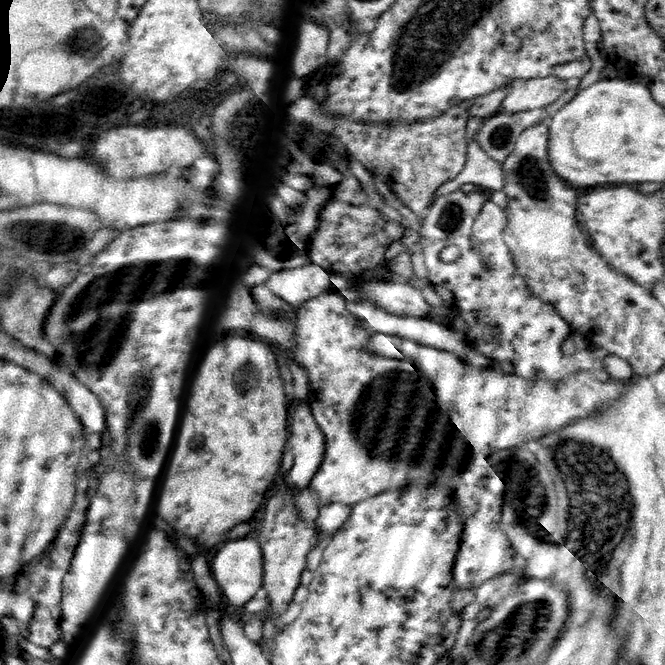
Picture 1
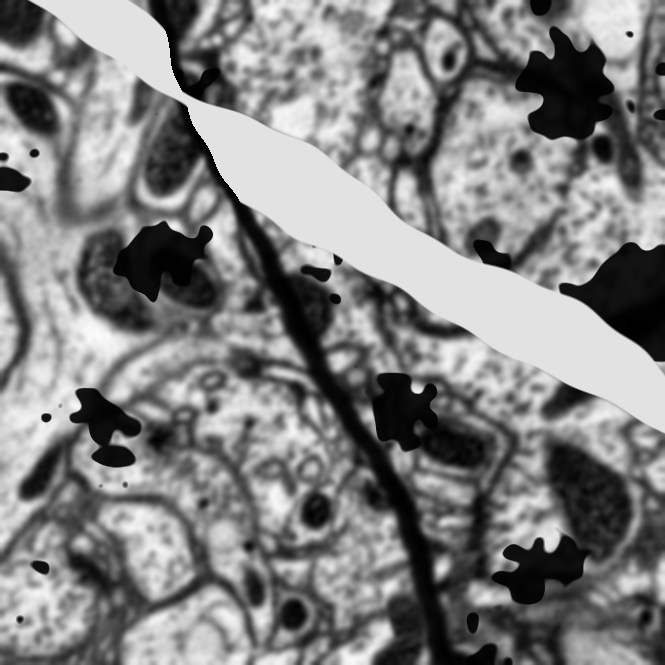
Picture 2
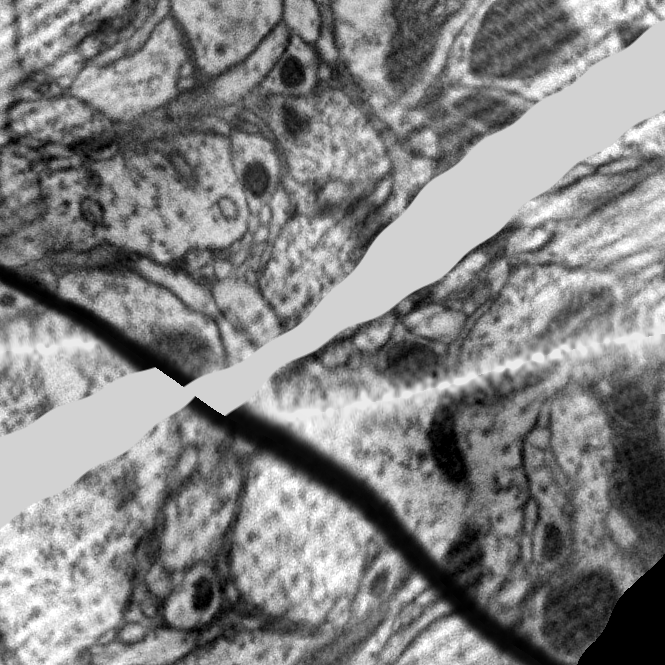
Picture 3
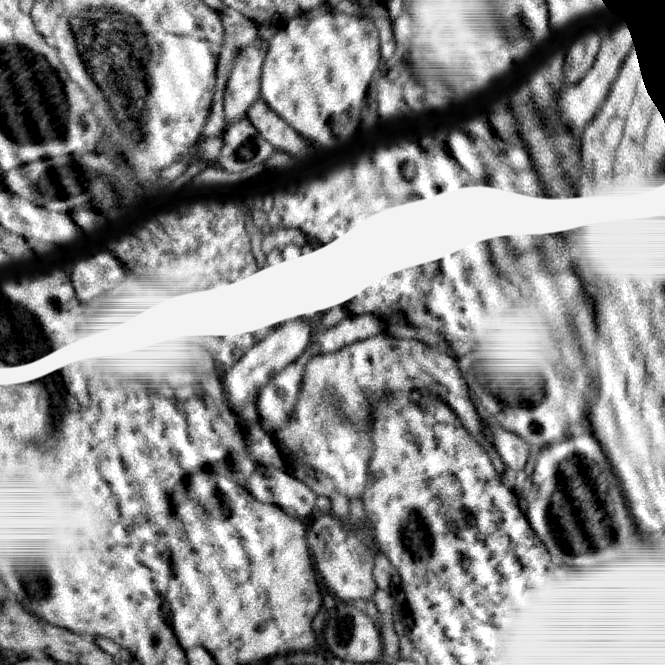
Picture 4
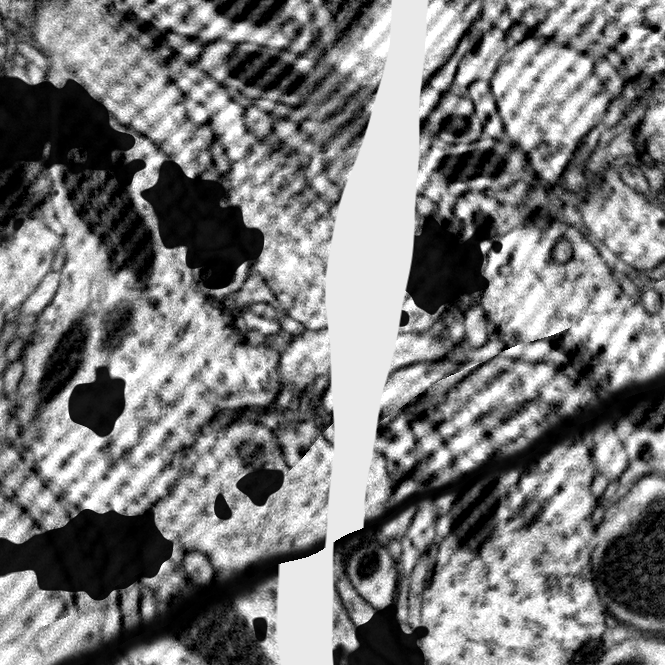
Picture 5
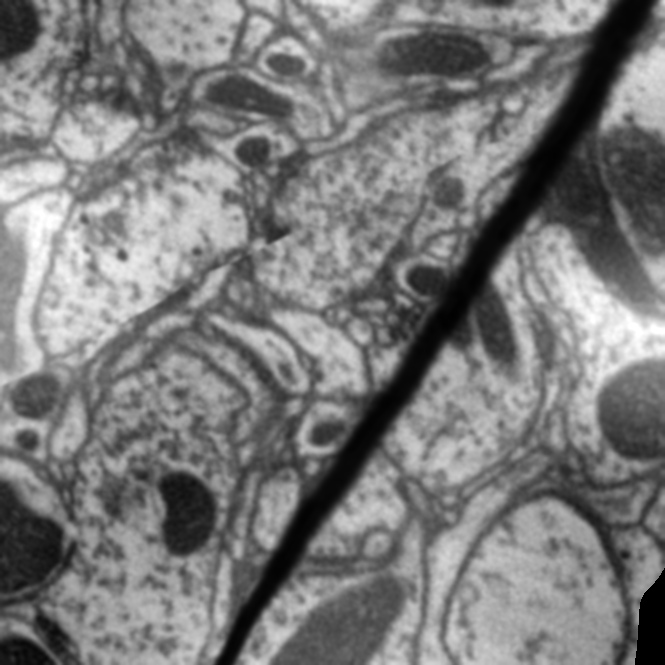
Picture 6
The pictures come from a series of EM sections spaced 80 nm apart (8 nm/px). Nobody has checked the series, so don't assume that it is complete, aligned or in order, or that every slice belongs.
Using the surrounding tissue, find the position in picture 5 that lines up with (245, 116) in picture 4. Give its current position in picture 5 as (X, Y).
(471, 94)

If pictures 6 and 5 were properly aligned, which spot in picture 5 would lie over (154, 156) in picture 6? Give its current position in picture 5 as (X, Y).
(573, 244)

